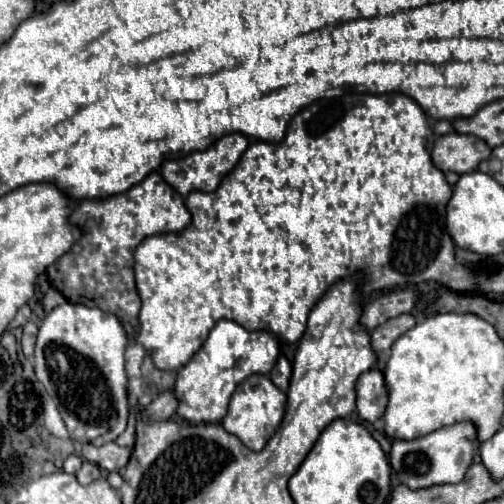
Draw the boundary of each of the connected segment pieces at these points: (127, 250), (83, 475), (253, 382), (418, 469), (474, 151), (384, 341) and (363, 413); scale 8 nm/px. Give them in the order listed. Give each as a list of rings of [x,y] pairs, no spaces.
[[[151,172],[145,180],[123,194],[73,204],[69,224],[81,228],[81,238],[45,270],[49,284],[71,304],[101,308],[115,314],[121,324],[139,328],[141,300],[135,286],[133,254],[143,238],[181,232],[191,224],[191,214],[185,208],[183,196],[177,194],[159,172]]]
[[[83,460],[83,466],[81,466],[81,470],[79,470],[75,476],[77,476],[77,480],[79,480],[81,484],[91,484],[91,482],[95,482],[97,478],[101,478],[101,470],[99,470],[97,464]]]
[[[255,374],[241,382],[229,402],[229,412],[221,420],[225,430],[235,434],[247,448],[253,452],[263,450],[267,440],[275,434],[275,430],[281,426],[281,420],[285,416],[285,404],[287,404],[287,394],[281,392],[269,376],[265,374]]]
[[[459,422],[453,426],[445,426],[441,430],[435,430],[421,438],[395,440],[389,452],[389,462],[401,484],[409,486],[411,490],[419,490],[435,484],[461,482],[477,450],[479,450],[477,426],[473,422]]]
[[[451,132],[441,138],[437,138],[433,148],[433,164],[441,172],[457,172],[467,174],[473,172],[479,162],[487,160],[491,156],[491,148],[475,136]]]
[[[401,314],[397,318],[391,318],[383,326],[377,326],[371,332],[371,346],[373,346],[373,350],[379,354],[379,352],[391,348],[391,344],[401,334],[405,334],[409,328],[413,328],[413,326],[415,326],[415,316],[413,314]]]
[[[369,370],[357,380],[357,414],[365,422],[375,422],[387,406],[387,388],[379,370]]]

